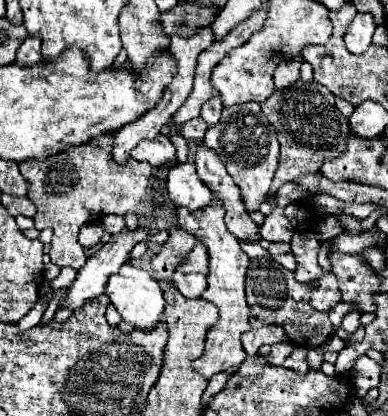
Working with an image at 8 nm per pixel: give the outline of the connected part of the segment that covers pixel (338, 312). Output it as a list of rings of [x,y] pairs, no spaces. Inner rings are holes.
[[[340,301],[338,307],[332,307],[332,311],[330,311],[330,321],[332,321],[334,329],[338,329],[340,323],[342,323],[342,319],[344,319],[344,315],[346,315],[348,311],[354,311],[354,309],[358,309],[358,307],[352,305],[352,303],[346,303],[346,301]]]

